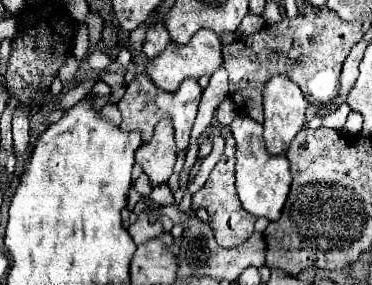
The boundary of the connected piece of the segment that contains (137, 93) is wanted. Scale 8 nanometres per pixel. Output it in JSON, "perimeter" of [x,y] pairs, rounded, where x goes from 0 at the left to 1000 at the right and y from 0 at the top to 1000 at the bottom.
{"perimeter":[[[371,260],[371,267],[339,302],[339,323],[333,323],[328,351],[312,365],[317,386],[328,393],[328,435],[323,435],[323,449],[328,449],[328,456],[344,456],[344,463],[376,463],[387,505],[398,505],[398,498],[409,491],[414,449],[419,449],[419,435],[430,428],[430,414],[457,414],[462,435],[468,435],[473,533],[478,533],[478,540],[500,540],[500,533],[505,533],[505,512],[511,512],[511,456],[516,456],[516,435],[522,435],[527,400],[532,400],[538,344],[543,344],[543,309],[532,302],[532,281],[522,281],[522,274],[495,281],[495,288],[484,295],[478,323],[457,330],[457,323],[430,316],[392,260]]]}

